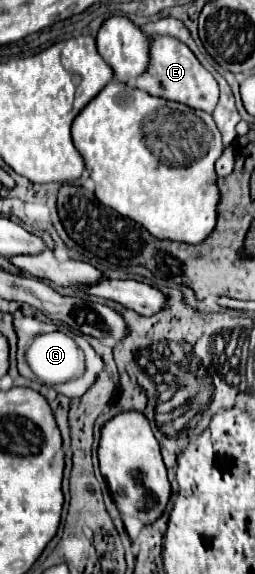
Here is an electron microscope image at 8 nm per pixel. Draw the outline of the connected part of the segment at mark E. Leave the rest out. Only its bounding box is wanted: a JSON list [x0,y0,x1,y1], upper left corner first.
[136,35,218,113]

